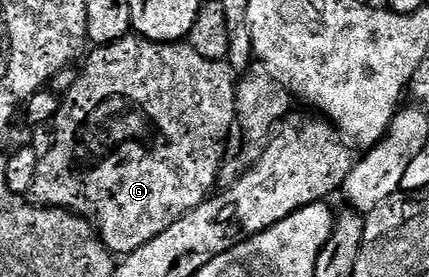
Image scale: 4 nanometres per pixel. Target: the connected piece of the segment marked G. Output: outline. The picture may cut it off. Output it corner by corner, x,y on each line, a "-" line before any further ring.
129,34
113,44
97,47
95,51
96,53
92,57
89,55
83,61
78,82
75,82
74,86
61,99
60,109
54,121
52,149
50,154
40,157
38,174
34,174
34,186
30,196
35,203
43,207
66,208
69,212
83,214
98,229
101,240
108,245
109,252
127,254
140,247
142,243
140,228
149,224
149,228
146,230
147,235
156,236
162,230
174,226
176,220
180,220
190,210
194,210
202,201
209,199
210,193
213,191
211,188
217,187
230,133
236,127
238,73
225,61
202,58
202,54
194,54
194,50
186,42
146,40
143,36
135,34

